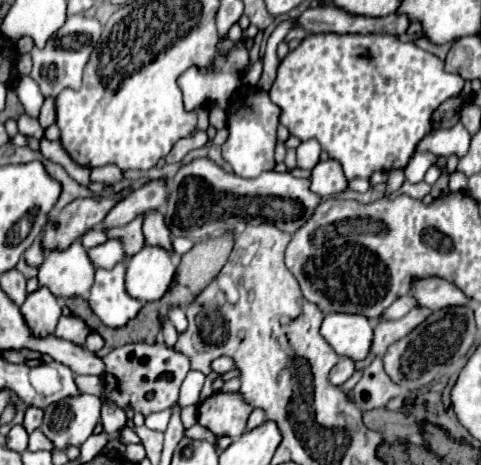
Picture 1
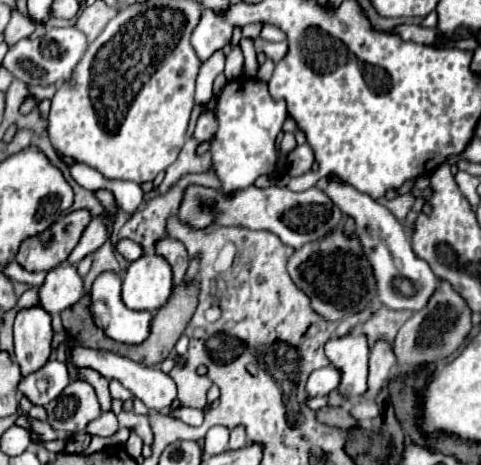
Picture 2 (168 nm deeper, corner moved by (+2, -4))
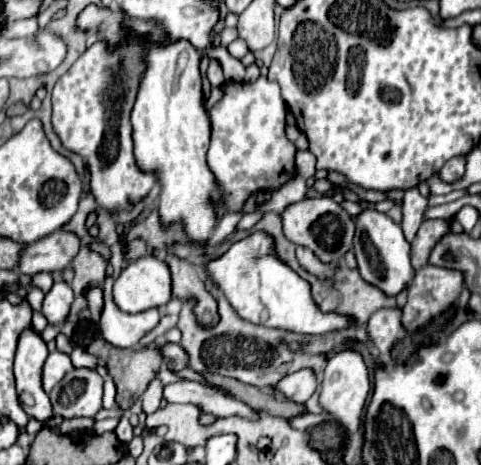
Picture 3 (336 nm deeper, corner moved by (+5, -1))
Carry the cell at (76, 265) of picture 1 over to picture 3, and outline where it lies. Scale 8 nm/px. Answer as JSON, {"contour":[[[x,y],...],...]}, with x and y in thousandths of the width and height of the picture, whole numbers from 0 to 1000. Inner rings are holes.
{"contour":[[[119,600],[89,647],[89,677],[102,690],[102,699],[135,695],[152,643],[156,643],[156,634],[152,634],[148,617],[139,609],[131,609],[127,600]]]}

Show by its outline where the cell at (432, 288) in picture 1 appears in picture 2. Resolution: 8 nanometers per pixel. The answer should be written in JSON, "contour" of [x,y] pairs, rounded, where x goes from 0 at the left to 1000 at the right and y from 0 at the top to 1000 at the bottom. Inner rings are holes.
{"contour":[[[690,374],[665,383],[657,400],[678,422],[686,422],[686,430],[694,430],[694,439],[715,460],[736,469],[744,512],[757,529],[757,542],[761,542],[769,572],[778,576],[790,649],[802,662],[819,662],[819,667],[857,667],[857,671],[877,667],[894,649],[894,637],[906,628],[915,602],[911,602],[911,594],[902,594],[898,576],[881,559],[865,555],[865,546],[857,542],[857,529],[848,520],[848,508],[840,499],[840,486],[782,430],[744,413],[736,400],[707,391]]]}

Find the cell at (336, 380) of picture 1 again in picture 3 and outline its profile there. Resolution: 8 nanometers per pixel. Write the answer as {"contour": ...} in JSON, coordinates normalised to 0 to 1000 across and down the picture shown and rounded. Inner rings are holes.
{"contour":[[[626,794],[617,802],[588,811],[572,828],[572,837],[584,841],[609,867],[634,867],[647,854],[647,845],[659,837],[659,811],[647,794]]]}

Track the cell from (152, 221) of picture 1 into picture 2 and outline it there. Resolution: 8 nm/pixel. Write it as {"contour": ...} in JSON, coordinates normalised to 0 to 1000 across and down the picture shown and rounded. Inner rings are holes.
{"contour":[[[345,508],[345,516],[328,516],[324,542],[328,542],[333,551],[341,551],[341,555],[349,559],[349,568],[358,572],[362,615],[378,611],[383,589],[387,589],[387,576],[391,576],[391,542],[387,542],[383,525],[370,520],[370,516],[362,516],[362,512],[349,512],[349,508]]]}

